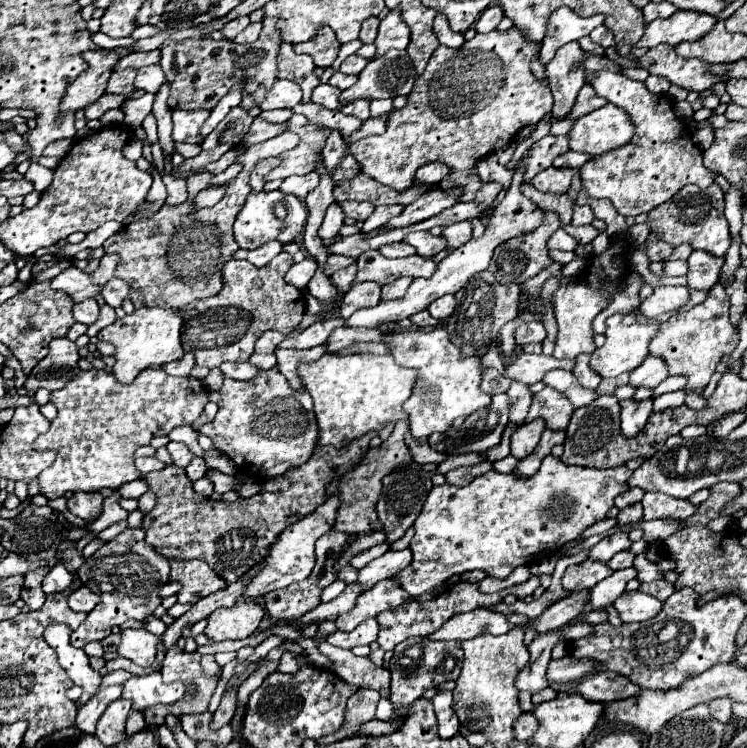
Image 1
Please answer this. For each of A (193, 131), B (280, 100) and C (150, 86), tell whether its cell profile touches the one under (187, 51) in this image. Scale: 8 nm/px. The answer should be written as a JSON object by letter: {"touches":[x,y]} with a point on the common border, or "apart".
{"A":{"touches":[192,109]},"B":{"touches":[266,91]},"C":{"touches":[163,72]}}

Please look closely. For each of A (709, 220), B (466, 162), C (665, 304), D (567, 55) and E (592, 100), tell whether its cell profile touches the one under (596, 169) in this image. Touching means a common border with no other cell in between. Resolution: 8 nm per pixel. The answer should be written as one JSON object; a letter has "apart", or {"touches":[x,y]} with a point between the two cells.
{"A":{"touches":[665,201]},"B":"apart","C":"apart","D":{"touches":[584,73]},"E":{"touches":[597,93]}}

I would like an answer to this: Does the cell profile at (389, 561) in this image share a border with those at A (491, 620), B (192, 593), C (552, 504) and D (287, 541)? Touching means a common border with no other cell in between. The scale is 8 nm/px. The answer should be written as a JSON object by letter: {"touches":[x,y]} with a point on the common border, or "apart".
{"A":"apart","B":"apart","C":{"touches":[409,564]},"D":"apart"}

